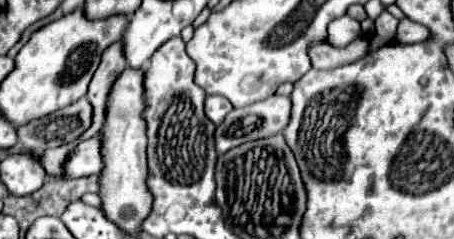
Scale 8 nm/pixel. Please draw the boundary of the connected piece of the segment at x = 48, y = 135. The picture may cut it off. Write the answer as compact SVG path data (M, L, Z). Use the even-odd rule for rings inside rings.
M87 98L49 114L39 122L29 122L17 128L17 136L23 148L43 152L47 148L57 148L79 140L79 136L93 122L93 106Z

